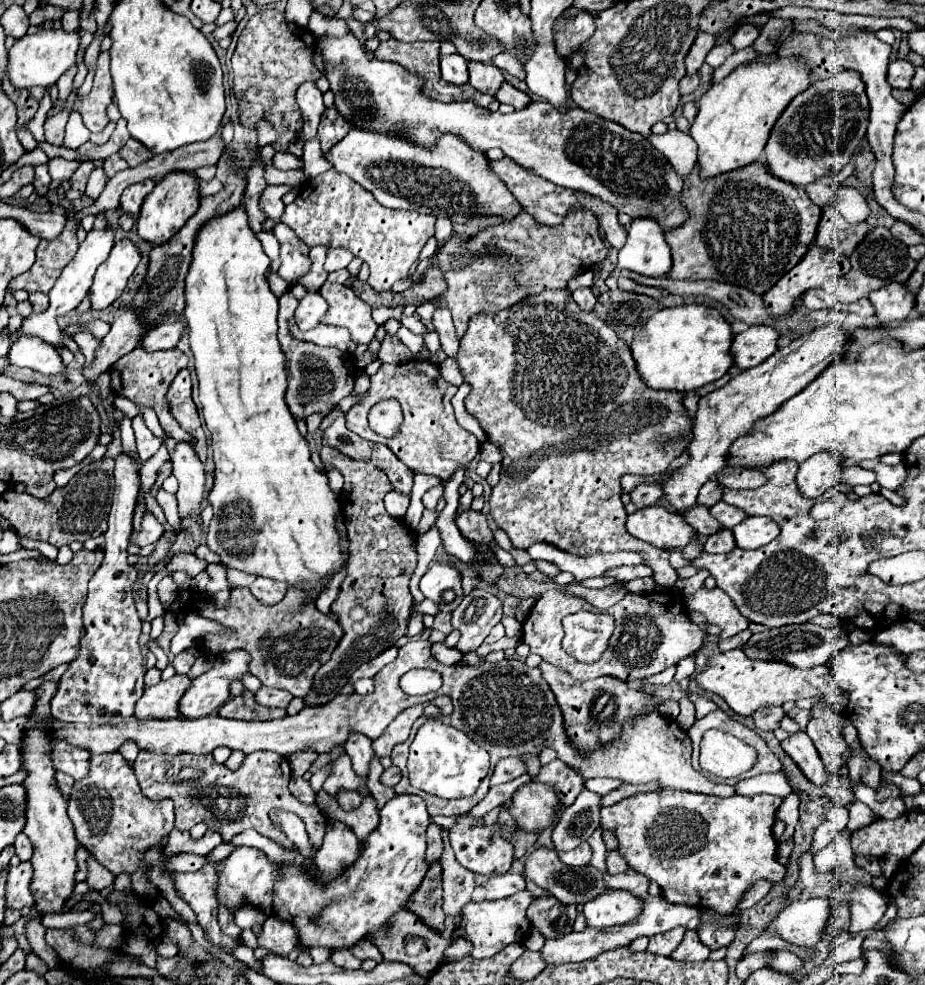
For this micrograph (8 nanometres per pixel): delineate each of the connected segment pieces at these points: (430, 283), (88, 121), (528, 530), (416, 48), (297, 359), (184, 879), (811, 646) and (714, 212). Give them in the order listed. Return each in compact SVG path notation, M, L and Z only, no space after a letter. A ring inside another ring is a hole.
M433 263L431 267L427 267L427 271L423 273L423 277L419 281L415 281L411 285L411 289L403 291L403 293L393 293L393 291L385 291L385 293L375 293L373 287L369 283L361 283L359 277L355 277L351 281L351 289L371 307L405 307L405 305L415 305L419 307L421 303L431 301L433 297L439 297L441 293L447 291L447 283L443 279L443 273L439 271L439 265Z
M103 51L97 61L95 83L91 93L83 101L75 101L73 109L83 115L83 123L91 133L99 133L109 123L105 109L111 101L113 101L113 81L109 75L109 53Z
M559 289L559 291L543 291L543 295L527 297L523 303L517 303L515 307L509 307L507 311L501 311L497 315L485 315L479 313L471 319L467 333L461 339L461 347L457 353L457 365L463 373L463 381L471 385L471 393L465 399L467 411L479 419L481 427L485 429L487 437L491 443L497 443L503 451L503 461L501 461L501 481L493 487L493 497L489 499L491 505L491 517L503 529L511 543L515 547L527 549L531 543L545 541L551 543L563 551L569 551L573 555L595 555L595 553L605 553L605 551L641 551L645 555L647 565L653 569L653 579L655 583L667 587L667 583L675 585L677 573L669 565L669 553L657 547L651 547L633 535L627 533L625 521L627 521L627 511L621 501L621 475L631 473L631 475L655 475L663 473L689 445L691 441L691 427L693 419L689 417L683 399L685 393L679 391L659 391L651 389L643 379L641 373L637 371L635 359L631 355L631 349L627 343L623 343L611 327L607 327L595 313L583 313L579 311L579 305L571 299L569 289Z
M389 39L377 47L375 53L383 61L395 61L403 65L407 71L419 75L423 79L423 95L437 101L461 101L463 87L449 85L441 79L439 71L439 41L413 41L401 43L397 39Z
M291 291L279 297L279 341L285 353L285 371L289 387L285 393L287 407L295 419L307 419L313 413L331 413L337 403L353 391L353 367L355 359L349 353L343 353L335 347L319 347L309 341L295 339L289 331L289 319L293 319L297 309L297 299Z
M205 863L199 871L193 873L179 873L171 875L171 881L175 885L177 895L191 905L191 909L197 913L199 925L205 929L205 935L225 949L229 953L231 947L239 945L241 939L231 939L223 935L217 923L219 905L215 903L215 867L211 863Z
M801 623L801 625L785 625L763 633L753 633L753 637L747 641L745 651L755 659L785 659L795 667L815 667L815 665L827 665L831 661L831 655L837 655L847 645L849 645L847 629L825 629L813 623Z
M755 161L751 165L701 179L699 165L685 177L685 187L681 193L681 205L689 211L689 219L667 231L667 243L671 245L673 267L669 271L671 279L717 279L723 283L733 283L747 287L755 293L767 293L779 277L783 277L799 259L805 255L807 247L815 239L821 209L807 197L803 187L771 175L765 163Z

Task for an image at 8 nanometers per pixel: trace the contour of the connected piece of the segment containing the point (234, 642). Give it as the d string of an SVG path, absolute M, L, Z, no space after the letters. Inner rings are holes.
M289 587L285 597L275 605L265 605L259 599L253 597L253 593L243 589L231 591L231 601L223 609L215 609L215 605L195 605L195 611L201 615L207 615L209 619L215 619L227 627L231 627L235 633L231 635L207 635L203 641L203 649L207 655L215 657L223 651L231 649L247 649L251 651L251 675L259 677L263 685L285 689L293 697L305 697L311 689L313 677L319 671L323 663L327 663L333 655L333 651L339 645L339 639L343 637L343 627L333 615L323 615L317 611L315 601L311 601L311 595L307 595L307 589L303 587ZM263 633L269 633L269 639L265 645L259 645L259 639Z

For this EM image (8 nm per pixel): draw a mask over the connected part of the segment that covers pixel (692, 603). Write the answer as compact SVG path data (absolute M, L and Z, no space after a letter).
M719 587L698 590L693 595L683 596L685 609L697 611L707 619L707 623L717 625L721 629L719 639L727 639L745 629L745 617L737 611L731 597L725 595Z

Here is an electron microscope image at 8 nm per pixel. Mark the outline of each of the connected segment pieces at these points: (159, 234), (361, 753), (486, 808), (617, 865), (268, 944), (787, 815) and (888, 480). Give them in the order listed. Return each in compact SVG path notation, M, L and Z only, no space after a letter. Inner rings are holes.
M173 171L173 173L167 173L157 185L155 189L145 197L145 205L141 207L141 215L139 215L139 221L137 221L137 231L139 231L139 237L159 245L159 243L165 243L171 235L175 235L185 223L189 217L195 215L197 207L199 207L199 199L201 199L201 193L199 193L199 179L187 171Z
M351 731L347 741L345 741L345 751L351 755L351 761L353 761L353 767L355 771L359 771L359 775L367 775L369 769L369 761L373 757L373 749L371 749L371 739L363 733L357 733L357 731Z
M523 773L521 777L517 777L517 779L513 779L513 781L509 781L509 783L503 783L503 785L497 785L497 787L491 787L489 789L489 793L487 793L487 797L479 803L479 805L475 805L467 815L471 815L471 817L483 817L485 813L489 813L491 809L495 809L495 807L499 807L499 805L503 805L503 803L507 803L509 799L511 799L511 795L513 795L513 791L515 789L519 789L521 787L521 783L527 783L531 777L529 777L529 773Z
M611 851L607 853L607 869L611 875L621 875L629 869L629 863L627 859L623 859L623 855L619 855L617 851Z
M271 915L261 925L257 941L261 947L275 955L289 955L297 947L297 933L293 927L289 927L289 923L283 923L281 919L275 919Z
M794 792L787 797L787 799L783 799L783 803L779 805L779 809L777 809L777 817L781 819L781 821L785 821L785 833L783 833L783 837L781 837L781 841L787 841L787 839L791 839L793 837L793 831L795 831L795 825L799 823L799 806L800 800Z
M873 461L871 467L873 467L881 487L887 487L891 491L897 491L897 487L903 483L903 479L907 475L903 463L899 463L899 465L883 465L881 461Z

